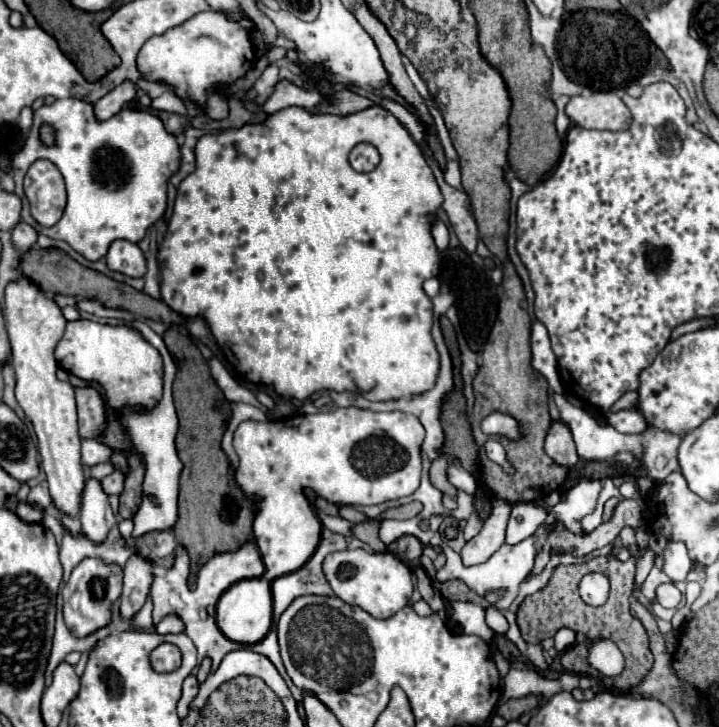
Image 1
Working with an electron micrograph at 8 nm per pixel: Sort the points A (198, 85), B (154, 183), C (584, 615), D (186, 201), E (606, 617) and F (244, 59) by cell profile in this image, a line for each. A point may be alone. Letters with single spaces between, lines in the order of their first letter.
A F
B
C E
D

